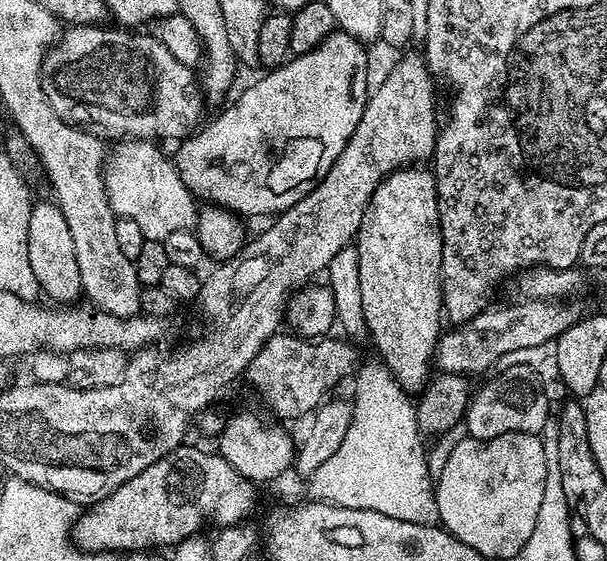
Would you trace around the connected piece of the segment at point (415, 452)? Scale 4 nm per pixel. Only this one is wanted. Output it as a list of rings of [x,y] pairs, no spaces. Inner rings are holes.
[[[381,363],[375,365],[361,364],[357,371],[353,374],[354,381],[354,397],[352,396],[351,426],[348,427],[348,433],[344,436],[344,441],[340,447],[333,452],[330,459],[325,460],[320,467],[316,468],[316,473],[308,480],[310,486],[309,496],[316,501],[329,501],[331,505],[339,505],[340,507],[352,507],[353,509],[363,509],[364,511],[380,511],[380,515],[392,515],[392,519],[406,519],[406,491],[408,487],[426,487],[431,484],[432,473],[430,477],[430,465],[426,462],[426,449],[422,446],[424,434],[418,429],[418,420],[416,419],[416,405],[412,400],[411,394],[400,387],[400,383],[396,383],[396,379],[390,370]]]

